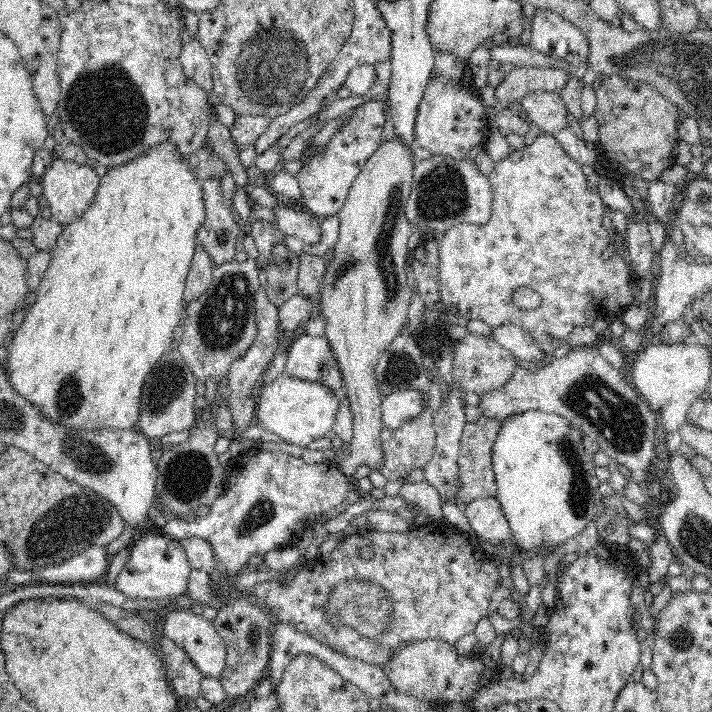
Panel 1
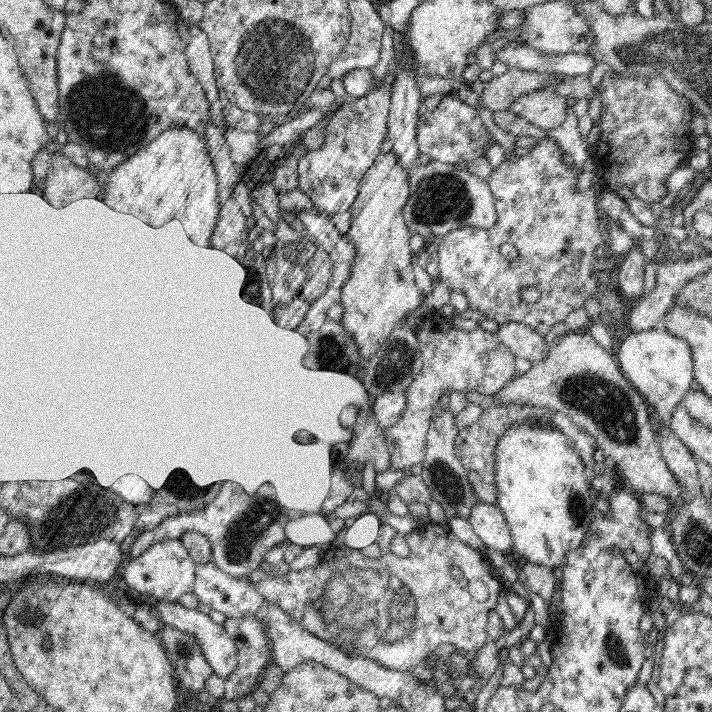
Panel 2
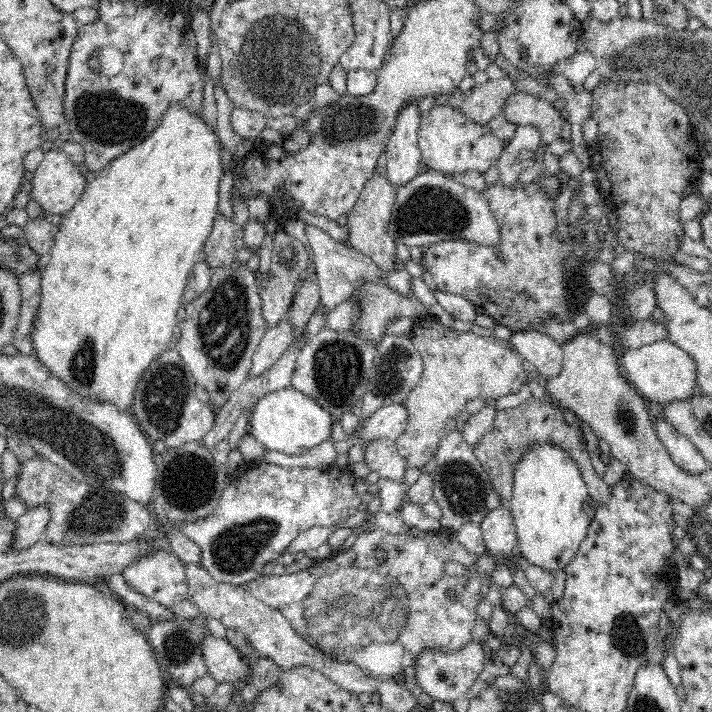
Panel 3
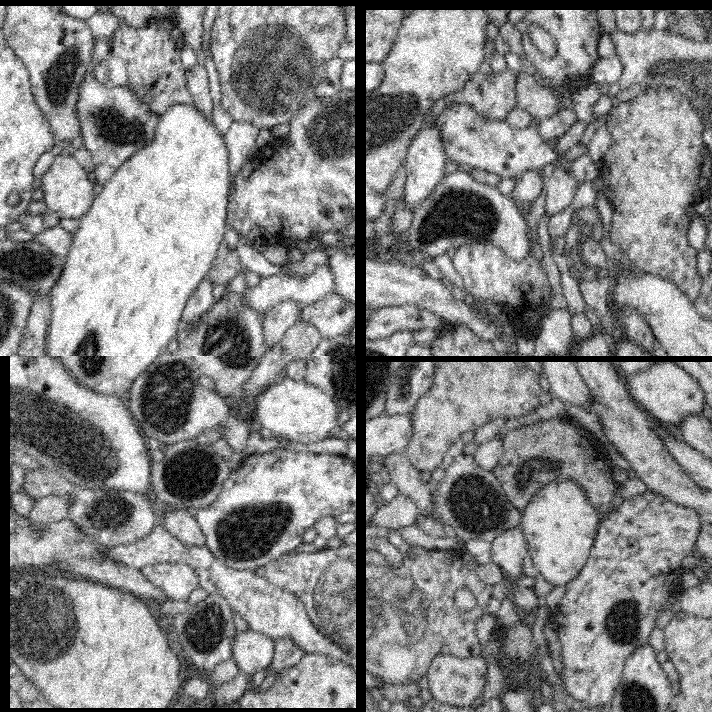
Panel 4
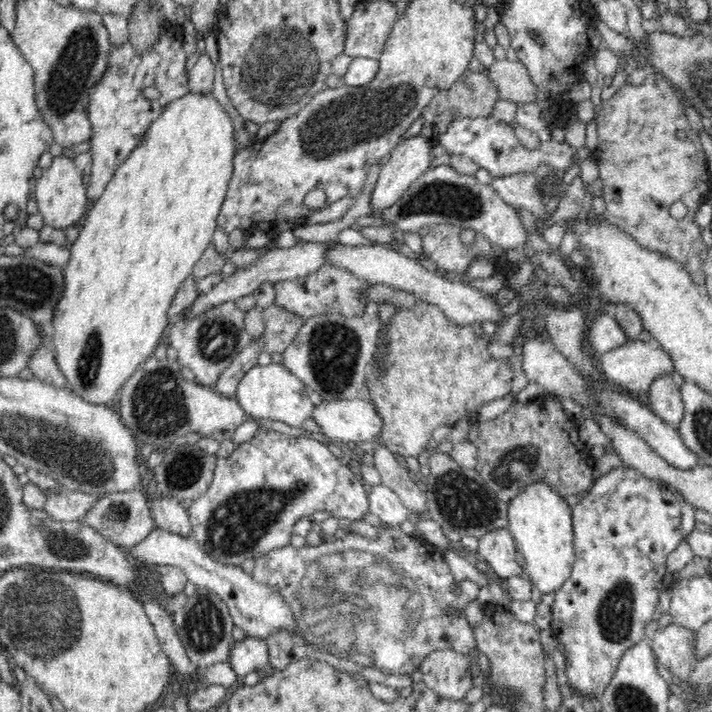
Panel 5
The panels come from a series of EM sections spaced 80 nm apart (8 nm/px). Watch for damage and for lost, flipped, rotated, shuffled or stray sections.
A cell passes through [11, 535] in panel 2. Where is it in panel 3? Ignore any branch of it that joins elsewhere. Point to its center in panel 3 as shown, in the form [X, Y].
[30, 529]

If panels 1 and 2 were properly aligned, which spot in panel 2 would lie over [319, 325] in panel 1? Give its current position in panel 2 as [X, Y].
[325, 317]

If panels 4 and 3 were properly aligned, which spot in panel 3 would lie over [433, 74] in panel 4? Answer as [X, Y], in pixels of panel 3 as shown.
[417, 86]

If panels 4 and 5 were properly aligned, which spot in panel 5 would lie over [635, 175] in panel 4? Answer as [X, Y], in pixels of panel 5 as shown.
[628, 164]

